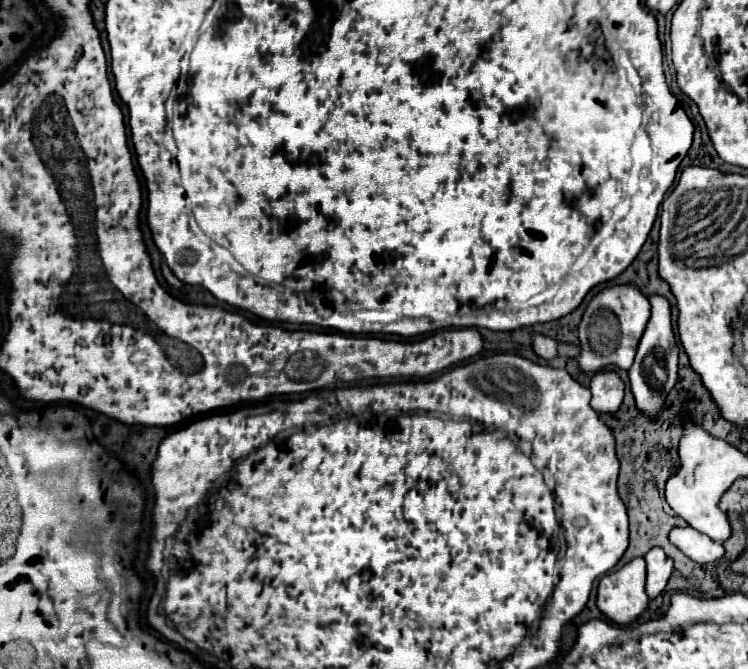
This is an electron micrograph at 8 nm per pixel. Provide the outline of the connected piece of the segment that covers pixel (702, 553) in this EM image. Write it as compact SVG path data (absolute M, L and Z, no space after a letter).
M675 527L669 533L669 539L677 549L681 549L697 565L705 565L723 557L723 547L719 543L707 539L707 535L691 527L683 527L683 529Z

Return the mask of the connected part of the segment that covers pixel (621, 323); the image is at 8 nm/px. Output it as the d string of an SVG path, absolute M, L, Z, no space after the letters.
M607 285L597 293L585 309L579 323L579 367L585 373L597 373L603 369L623 369L627 371L633 363L639 339L651 317L649 299L641 295L635 285Z

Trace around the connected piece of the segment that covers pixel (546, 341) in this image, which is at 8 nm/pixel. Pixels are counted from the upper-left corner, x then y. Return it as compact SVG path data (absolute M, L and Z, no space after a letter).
M535 335L533 339L533 349L541 359L551 361L553 357L557 357L557 343L545 335Z

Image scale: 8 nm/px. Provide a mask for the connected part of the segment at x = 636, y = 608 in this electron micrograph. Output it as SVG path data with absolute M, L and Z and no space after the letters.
M635 557L625 563L617 573L609 573L599 581L597 607L615 623L631 623L647 609L649 597L645 593L645 559Z

